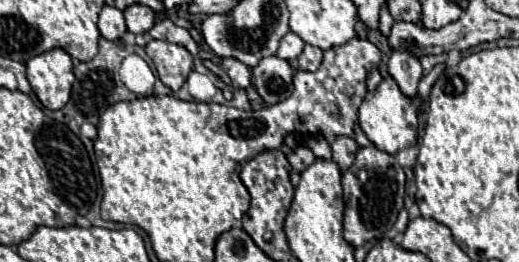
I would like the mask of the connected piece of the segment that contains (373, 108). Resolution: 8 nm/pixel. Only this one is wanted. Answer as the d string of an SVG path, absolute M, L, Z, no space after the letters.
M389 76L373 92L367 92L367 96L363 98L359 106L359 126L365 132L365 136L375 144L375 148L387 154L395 154L397 148L403 150L417 144L417 136L419 136L417 112L419 112L419 100L417 98L407 100L407 96L399 92L399 86Z

